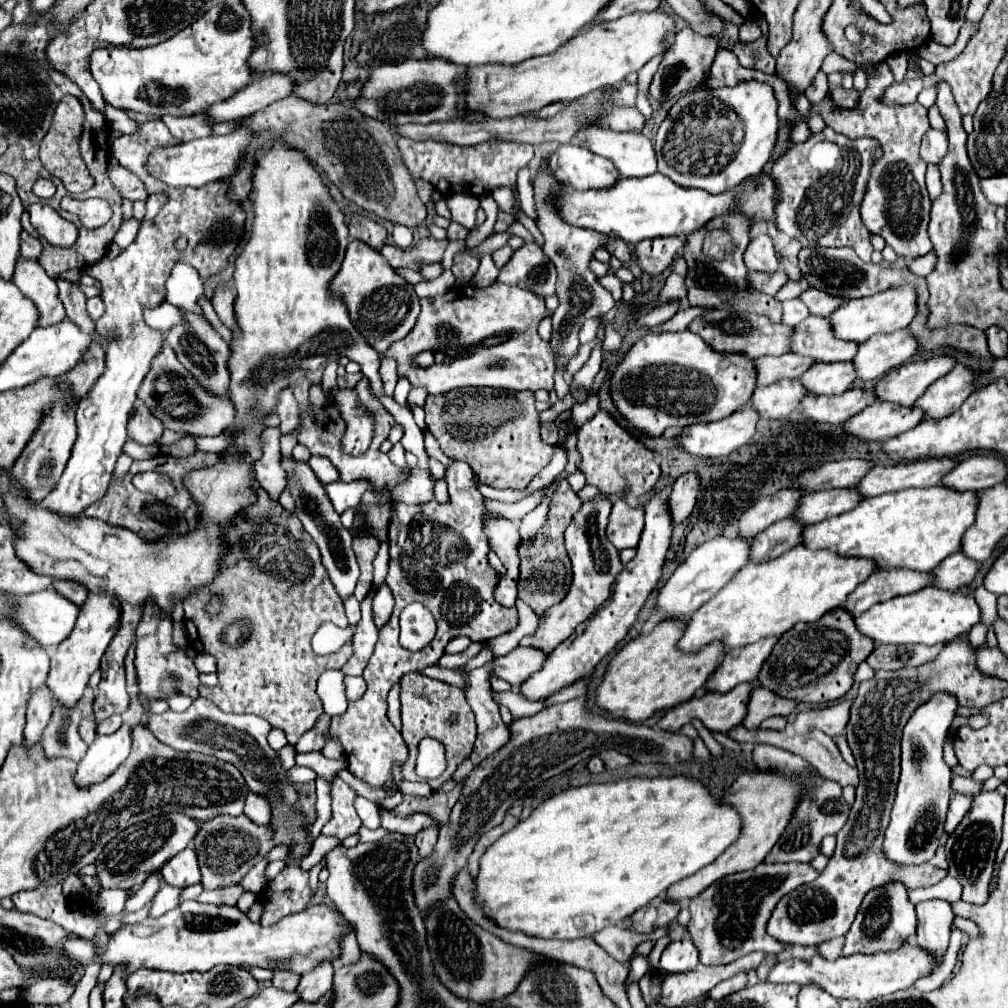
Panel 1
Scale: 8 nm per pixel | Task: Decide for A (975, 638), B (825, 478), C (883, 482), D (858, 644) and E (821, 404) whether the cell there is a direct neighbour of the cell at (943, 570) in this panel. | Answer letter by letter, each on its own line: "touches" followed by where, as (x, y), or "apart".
A: apart
B: apart
C: apart
D: apart
E: apart

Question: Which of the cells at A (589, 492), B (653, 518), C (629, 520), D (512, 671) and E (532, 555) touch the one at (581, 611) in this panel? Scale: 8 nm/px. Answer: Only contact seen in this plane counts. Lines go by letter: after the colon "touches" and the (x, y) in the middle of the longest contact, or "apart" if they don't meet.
A: touches (596, 499)
B: touches (590, 615)
C: touches (606, 528)
D: touches (533, 647)
E: touches (569, 559)

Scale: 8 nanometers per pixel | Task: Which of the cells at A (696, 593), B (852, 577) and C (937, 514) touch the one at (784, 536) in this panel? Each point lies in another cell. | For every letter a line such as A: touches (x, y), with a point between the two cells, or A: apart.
A: touches (749, 549)
B: touches (777, 556)
C: touches (802, 533)

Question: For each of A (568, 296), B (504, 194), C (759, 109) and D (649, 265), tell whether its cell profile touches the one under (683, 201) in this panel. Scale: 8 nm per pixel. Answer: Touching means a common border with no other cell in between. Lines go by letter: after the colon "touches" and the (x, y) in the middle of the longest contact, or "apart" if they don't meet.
A: touches (574, 225)
B: apart
C: touches (698, 187)
D: touches (659, 237)

